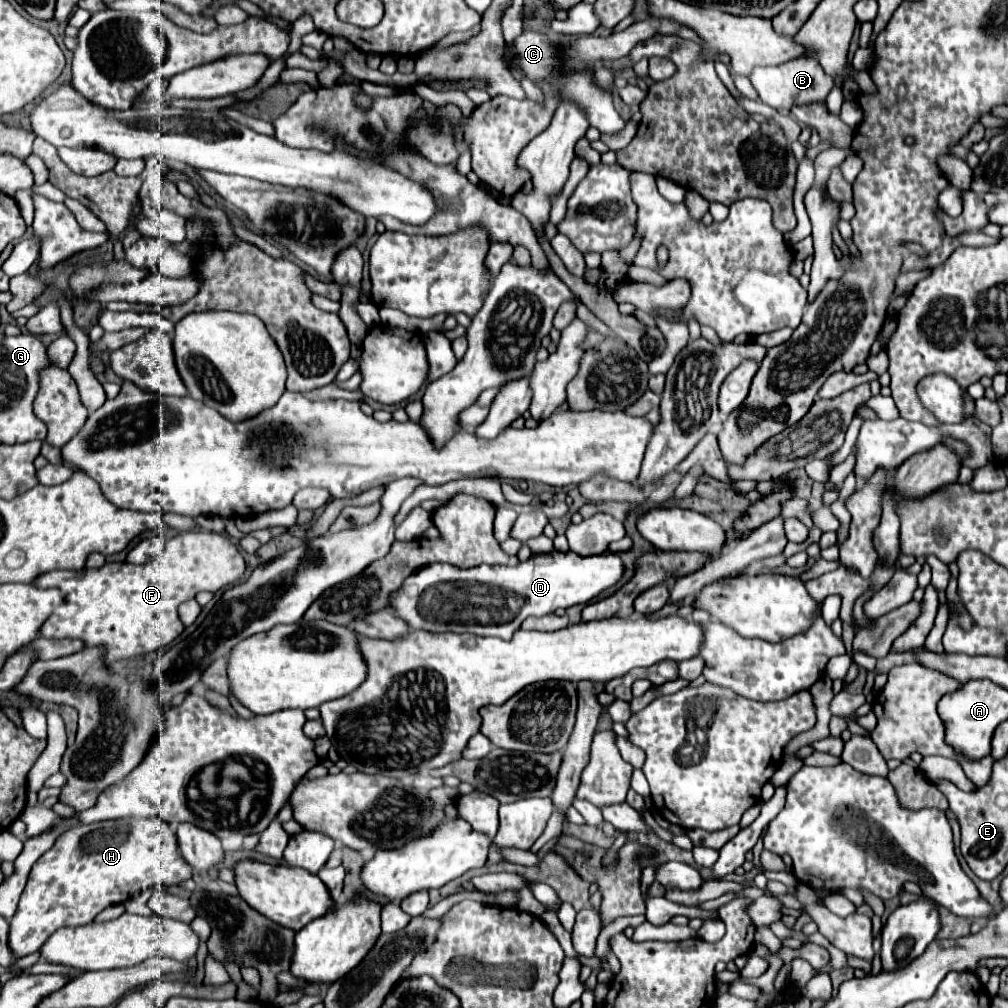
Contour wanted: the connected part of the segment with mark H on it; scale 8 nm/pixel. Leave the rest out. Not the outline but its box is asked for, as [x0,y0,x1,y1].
[9,816,191,958]

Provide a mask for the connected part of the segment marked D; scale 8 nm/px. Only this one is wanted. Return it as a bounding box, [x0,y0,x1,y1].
[393,552,623,640]

